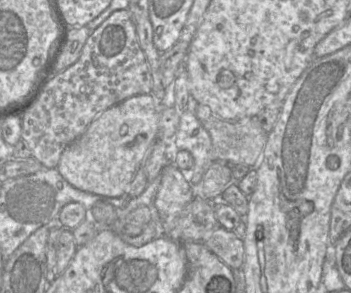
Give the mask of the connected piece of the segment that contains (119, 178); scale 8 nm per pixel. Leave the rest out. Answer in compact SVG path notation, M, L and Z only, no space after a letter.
M151 93L127 98L101 112L85 132L62 152L56 167L62 177L73 187L106 197L127 197L133 176L159 134L161 103Z

